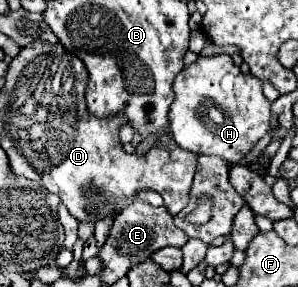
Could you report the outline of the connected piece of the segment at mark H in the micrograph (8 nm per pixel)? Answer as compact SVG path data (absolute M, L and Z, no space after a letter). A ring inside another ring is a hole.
M211 55L199 57L193 65L185 67L173 81L175 101L169 109L171 119L171 135L173 141L191 153L197 155L217 155L229 163L239 163L255 143L267 133L271 119L271 103L265 99L261 91L261 81L251 73L243 73L231 59L231 55Z

